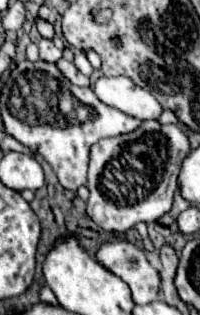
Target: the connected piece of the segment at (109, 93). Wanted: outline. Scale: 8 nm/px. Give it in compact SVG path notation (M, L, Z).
M101 76L93 90L105 104L139 120L157 120L163 112L161 104L153 98L153 94L139 88L133 80L125 76Z

